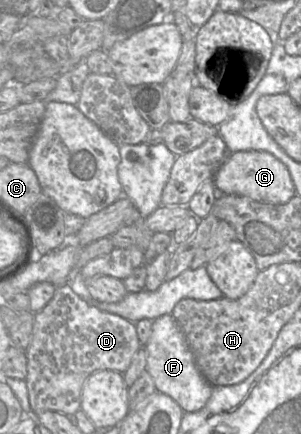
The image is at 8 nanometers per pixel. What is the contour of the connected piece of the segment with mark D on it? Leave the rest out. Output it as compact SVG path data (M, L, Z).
M68 284L55 287L52 299L34 314L32 338L25 351L25 382L33 413L55 411L72 415L80 409L82 387L88 376L99 370L123 374L142 346L135 323L90 305Z

